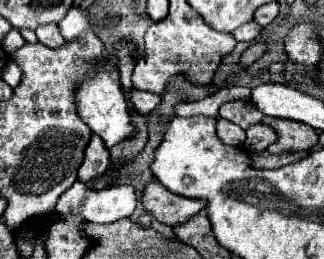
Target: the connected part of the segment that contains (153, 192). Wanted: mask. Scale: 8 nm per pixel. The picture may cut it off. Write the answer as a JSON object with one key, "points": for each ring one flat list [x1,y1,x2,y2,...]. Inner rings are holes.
{"points":[[157,180,147,184,145,194,143,194,143,206,161,224,167,224,167,226,173,226,173,228,187,222,189,218,193,218,195,214,199,214,205,208,205,204,201,200,171,194]]}

